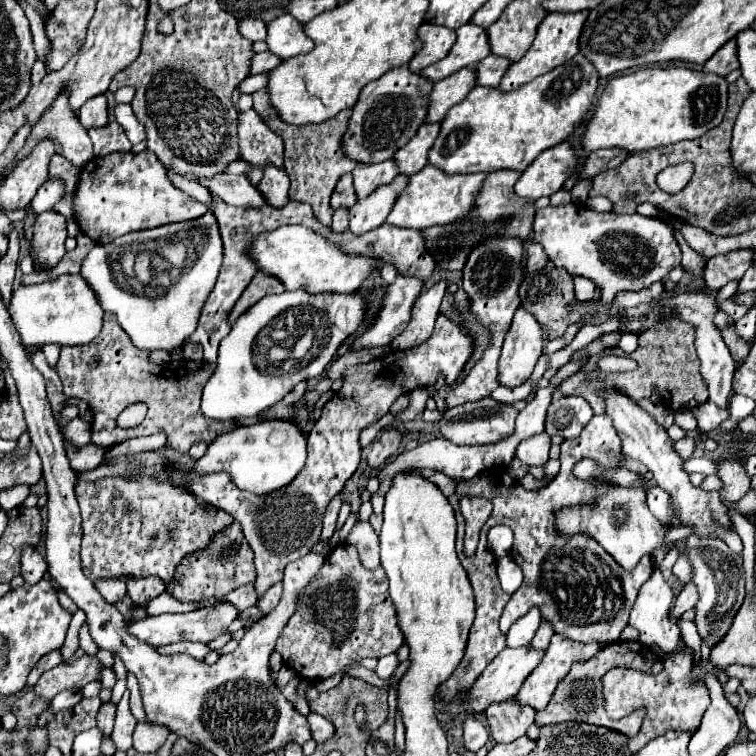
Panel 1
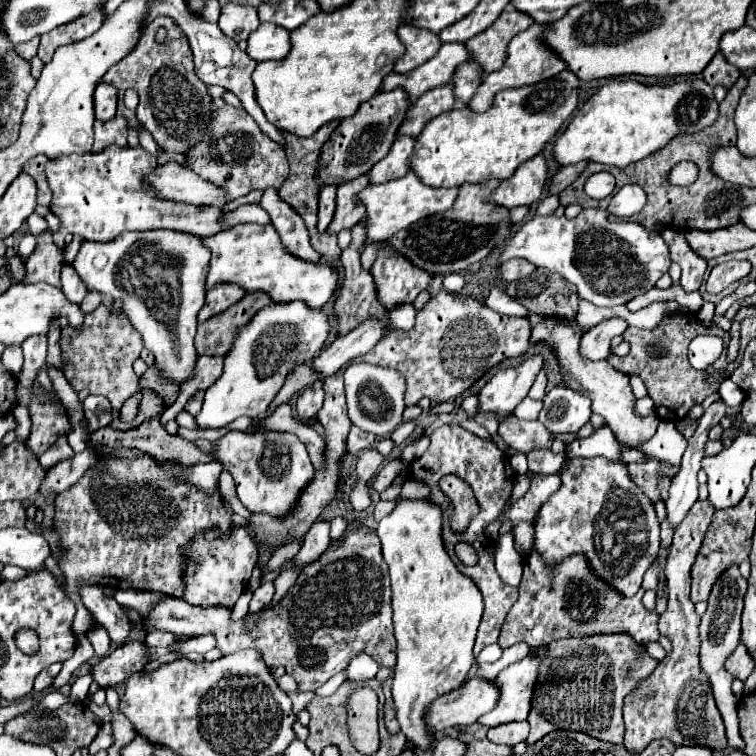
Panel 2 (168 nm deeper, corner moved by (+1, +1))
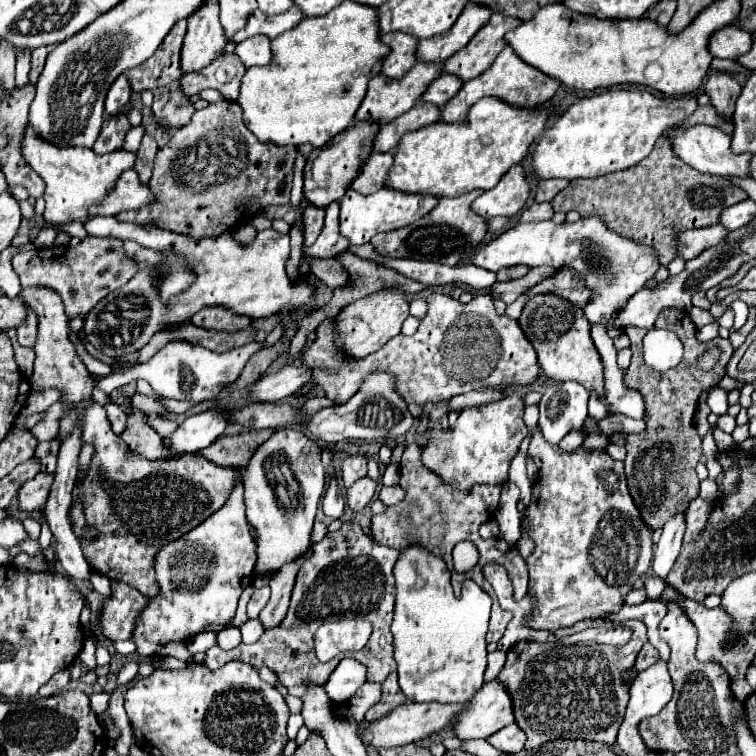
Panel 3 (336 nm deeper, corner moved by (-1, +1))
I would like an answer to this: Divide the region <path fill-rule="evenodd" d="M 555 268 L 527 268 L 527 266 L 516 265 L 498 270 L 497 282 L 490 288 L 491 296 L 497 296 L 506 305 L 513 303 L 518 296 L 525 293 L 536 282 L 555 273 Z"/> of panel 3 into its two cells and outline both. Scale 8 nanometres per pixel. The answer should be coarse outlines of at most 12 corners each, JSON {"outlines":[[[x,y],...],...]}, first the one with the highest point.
{"outlines":[[[523,265],[498,270],[497,282],[521,279],[530,272]],[[530,268],[521,279],[494,283],[490,295],[510,305],[555,268]]]}

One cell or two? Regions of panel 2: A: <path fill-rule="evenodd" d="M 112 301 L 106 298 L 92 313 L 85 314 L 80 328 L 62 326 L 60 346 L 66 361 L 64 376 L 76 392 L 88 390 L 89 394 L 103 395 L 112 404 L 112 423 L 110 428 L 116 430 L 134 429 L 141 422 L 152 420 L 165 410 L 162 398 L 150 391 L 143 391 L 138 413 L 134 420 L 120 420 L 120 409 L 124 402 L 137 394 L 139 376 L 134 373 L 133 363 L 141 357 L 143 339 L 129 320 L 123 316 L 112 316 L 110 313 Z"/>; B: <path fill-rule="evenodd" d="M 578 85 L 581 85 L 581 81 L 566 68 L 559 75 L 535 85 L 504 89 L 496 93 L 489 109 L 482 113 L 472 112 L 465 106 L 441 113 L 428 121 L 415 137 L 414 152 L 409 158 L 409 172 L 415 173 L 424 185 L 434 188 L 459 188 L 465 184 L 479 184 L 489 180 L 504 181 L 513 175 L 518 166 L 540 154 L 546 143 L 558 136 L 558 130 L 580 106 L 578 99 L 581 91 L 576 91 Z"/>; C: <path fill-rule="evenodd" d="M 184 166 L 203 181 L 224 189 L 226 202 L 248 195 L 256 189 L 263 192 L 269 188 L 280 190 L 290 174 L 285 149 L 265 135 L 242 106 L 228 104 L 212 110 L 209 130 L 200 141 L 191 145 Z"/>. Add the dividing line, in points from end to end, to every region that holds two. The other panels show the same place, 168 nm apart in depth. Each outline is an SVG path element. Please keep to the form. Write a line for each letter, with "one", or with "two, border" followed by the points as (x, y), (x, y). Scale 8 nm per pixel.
A: one
B: one
C: one

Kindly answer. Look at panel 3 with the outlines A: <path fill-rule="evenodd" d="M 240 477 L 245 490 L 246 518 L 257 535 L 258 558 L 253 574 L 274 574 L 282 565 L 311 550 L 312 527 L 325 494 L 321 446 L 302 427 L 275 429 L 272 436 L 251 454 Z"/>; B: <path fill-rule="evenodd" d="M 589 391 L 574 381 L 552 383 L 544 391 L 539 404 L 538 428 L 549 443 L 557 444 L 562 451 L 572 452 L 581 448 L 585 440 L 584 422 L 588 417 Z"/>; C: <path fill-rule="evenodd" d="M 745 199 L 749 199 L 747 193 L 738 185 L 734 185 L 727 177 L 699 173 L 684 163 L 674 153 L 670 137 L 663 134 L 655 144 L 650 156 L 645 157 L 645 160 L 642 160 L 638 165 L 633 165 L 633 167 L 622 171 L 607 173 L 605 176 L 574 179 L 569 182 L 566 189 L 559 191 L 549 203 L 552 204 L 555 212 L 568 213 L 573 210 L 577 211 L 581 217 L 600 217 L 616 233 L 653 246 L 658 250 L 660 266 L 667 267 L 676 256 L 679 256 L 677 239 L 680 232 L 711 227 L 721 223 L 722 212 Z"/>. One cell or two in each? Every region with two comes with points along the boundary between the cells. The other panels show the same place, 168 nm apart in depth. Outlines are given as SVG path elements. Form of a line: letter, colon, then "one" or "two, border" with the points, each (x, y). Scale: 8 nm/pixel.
A: one
B: two, border (583, 428), (568, 432), (556, 443)
C: one

